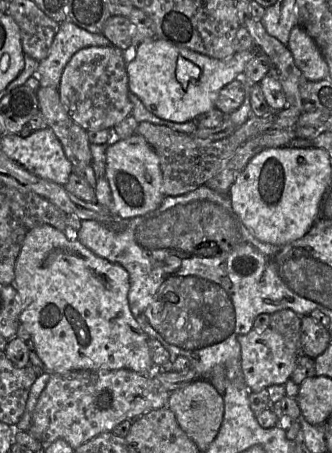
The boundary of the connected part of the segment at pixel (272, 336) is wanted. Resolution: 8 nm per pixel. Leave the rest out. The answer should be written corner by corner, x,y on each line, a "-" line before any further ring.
270,328
252,329
248,334
240,336
241,368
246,386
250,392
259,392
271,385
285,385
291,378
299,356
298,351
291,350
283,336

